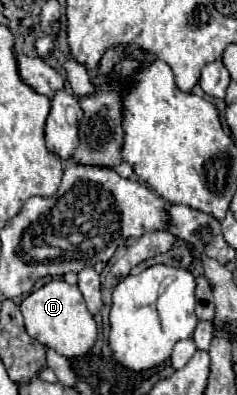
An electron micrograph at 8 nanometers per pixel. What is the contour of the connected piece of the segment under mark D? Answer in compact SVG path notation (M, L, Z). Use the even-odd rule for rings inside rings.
M51 280L41 288L33 290L21 302L21 312L25 318L27 334L37 342L41 342L43 346L57 350L61 356L67 358L83 356L91 350L91 346L97 340L97 324L89 314L89 310L85 308L81 290L73 284L67 284L65 280Z

